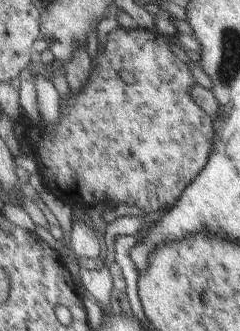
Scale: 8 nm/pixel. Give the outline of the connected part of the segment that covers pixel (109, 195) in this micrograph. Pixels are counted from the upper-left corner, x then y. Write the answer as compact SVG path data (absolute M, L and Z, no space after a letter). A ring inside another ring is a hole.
M118 26L115 30L106 34L103 54L97 55L97 61L99 61L98 69L90 70L87 82L81 87L80 91L69 92L66 99L61 102L59 99L59 116L58 122L53 127L46 125L41 119L39 122L34 122L26 117L23 109L20 109L21 119L19 124L16 126L17 135L24 138L26 144L31 146L34 156L32 158L37 162L37 173L41 176L41 181L46 189L50 190L58 199L61 199L66 204L70 205L71 208L87 208L94 206L95 204L104 203L108 208L108 212L112 212L112 209L116 205L134 205L142 209L144 215L148 213L154 213L156 211L163 211L165 207L172 207L175 201L180 197L183 189L194 180L194 177L198 175L198 171L204 167L206 163L206 155L208 155L208 149L210 149L210 119L208 115L204 115L204 111L200 111L190 95L188 95L188 87L194 85L190 71L186 67L185 63L176 59L168 48L171 38L161 36L156 33L153 29L134 28L125 30ZM126 70L126 73L134 76L134 83L124 83L122 77L118 76L117 73Z

